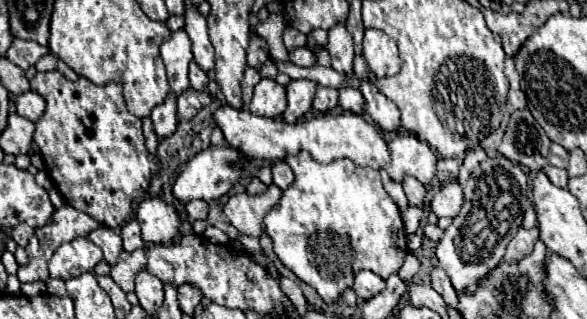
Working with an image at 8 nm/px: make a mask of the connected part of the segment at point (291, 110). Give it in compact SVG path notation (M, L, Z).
M292 80L288 84L288 108L282 114L284 122L298 122L310 108L312 108L312 96L316 90L316 82L310 80Z

